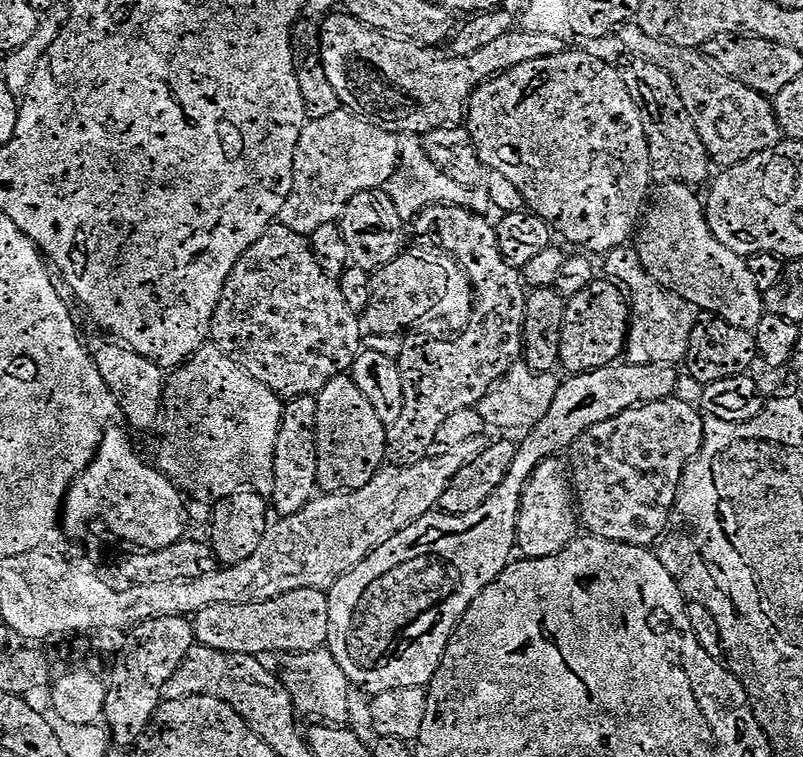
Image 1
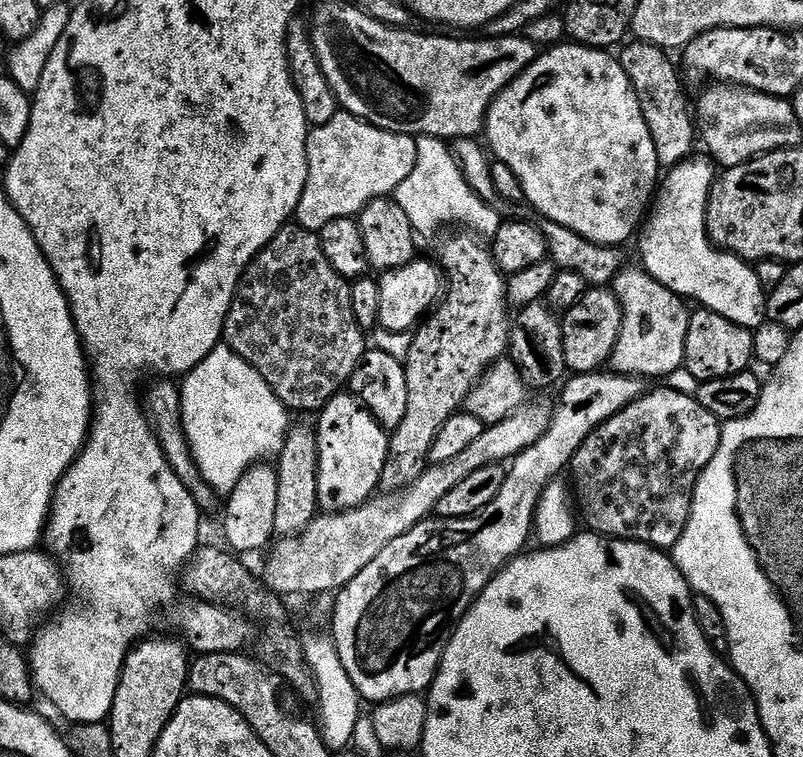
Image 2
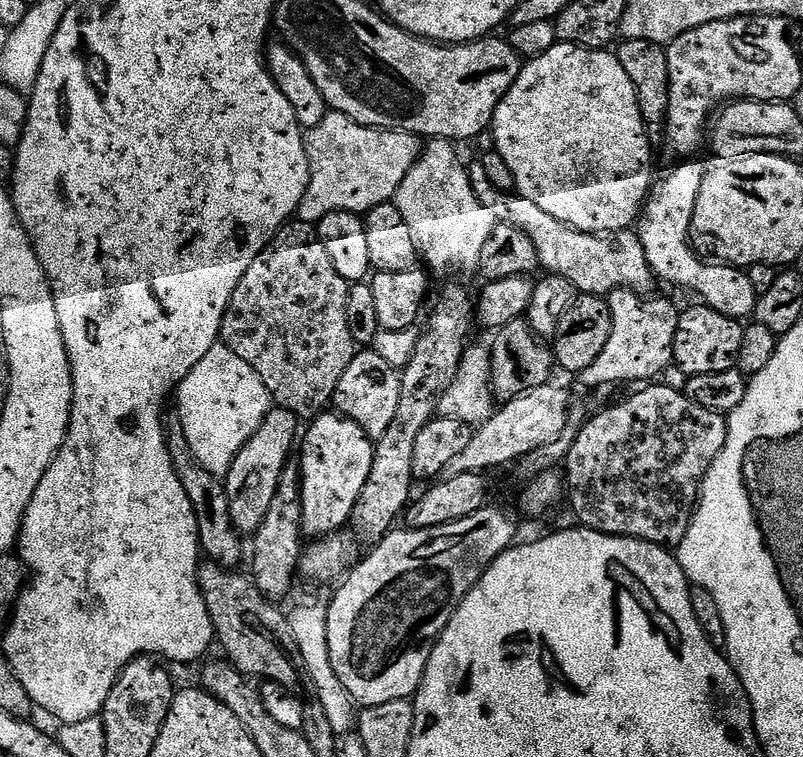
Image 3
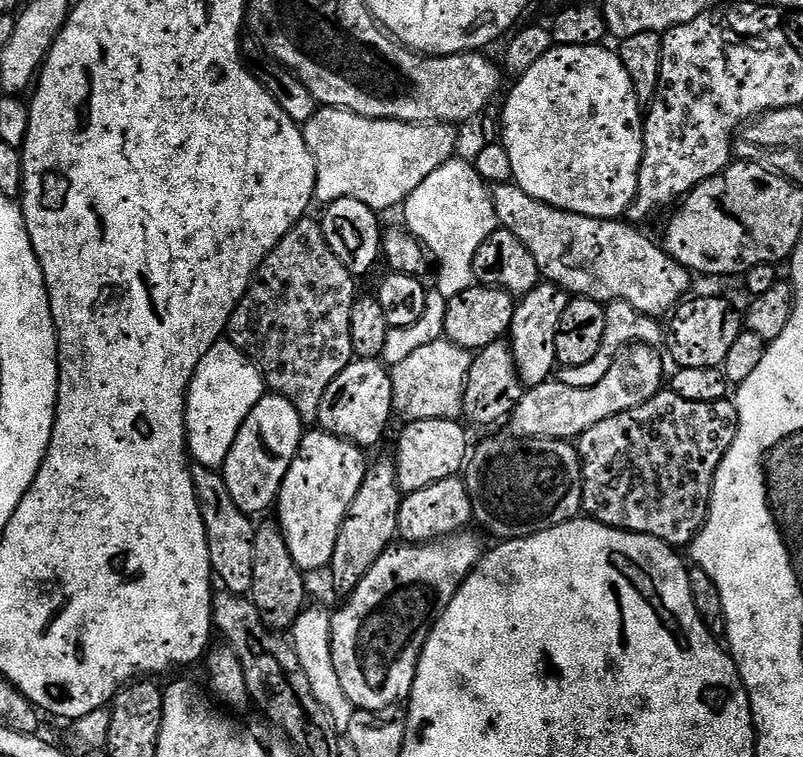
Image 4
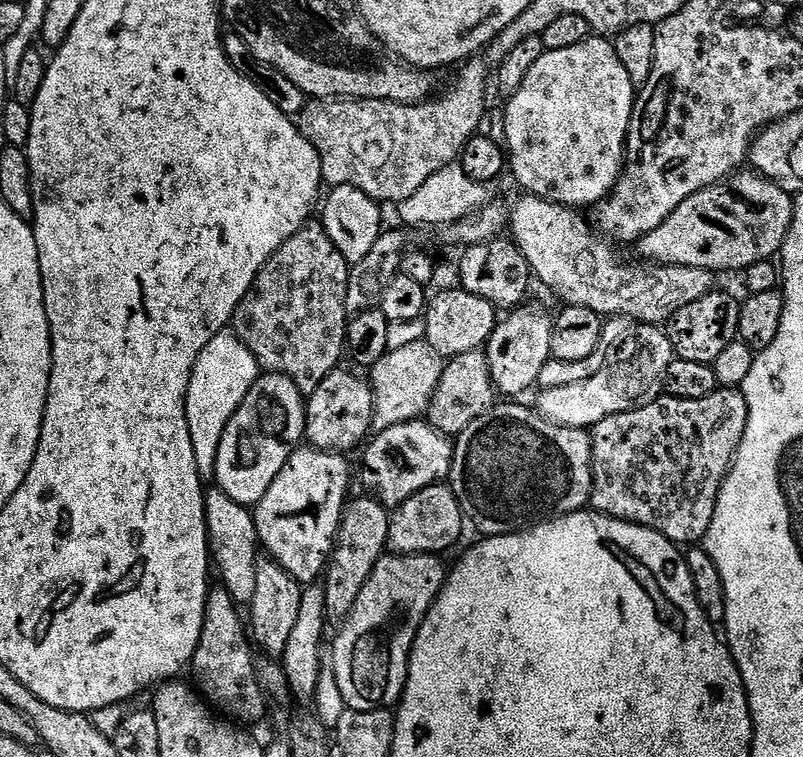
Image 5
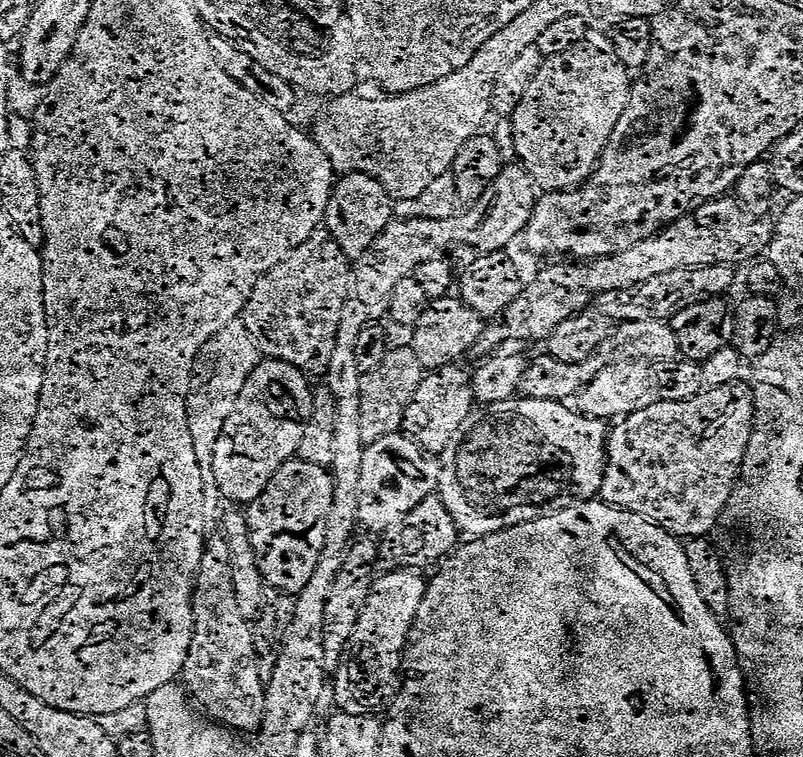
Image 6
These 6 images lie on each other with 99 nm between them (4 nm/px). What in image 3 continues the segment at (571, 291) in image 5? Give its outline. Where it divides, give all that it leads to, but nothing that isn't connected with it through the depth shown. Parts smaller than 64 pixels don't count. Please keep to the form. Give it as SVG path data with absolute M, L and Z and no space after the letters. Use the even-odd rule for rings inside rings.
M469 163L466 171L478 202L487 206L496 223L518 226L518 230L522 230L534 242L534 250L538 250L540 268L545 273L561 275L562 278L574 282L577 293L607 297L608 292L614 291L615 288L640 290L636 288L653 279L652 270L646 262L646 250L642 250L642 242L635 231L608 235L571 228L568 224L558 222L558 218L553 218L551 214L546 214L546 210L534 206L534 202L530 202L525 196L498 190L492 185L490 178L486 178L483 163Z

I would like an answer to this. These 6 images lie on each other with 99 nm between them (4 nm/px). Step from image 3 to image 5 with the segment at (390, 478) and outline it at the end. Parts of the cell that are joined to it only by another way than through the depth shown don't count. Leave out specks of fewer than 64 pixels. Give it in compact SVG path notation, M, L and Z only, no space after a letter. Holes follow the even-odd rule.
M367 494L361 500L353 499L347 505L340 522L338 543L332 549L330 563L326 569L326 587L324 588L324 606L329 617L337 622L343 621L354 610L358 594L366 586L374 566L388 548L388 535L392 521L389 509L380 503L375 495Z

